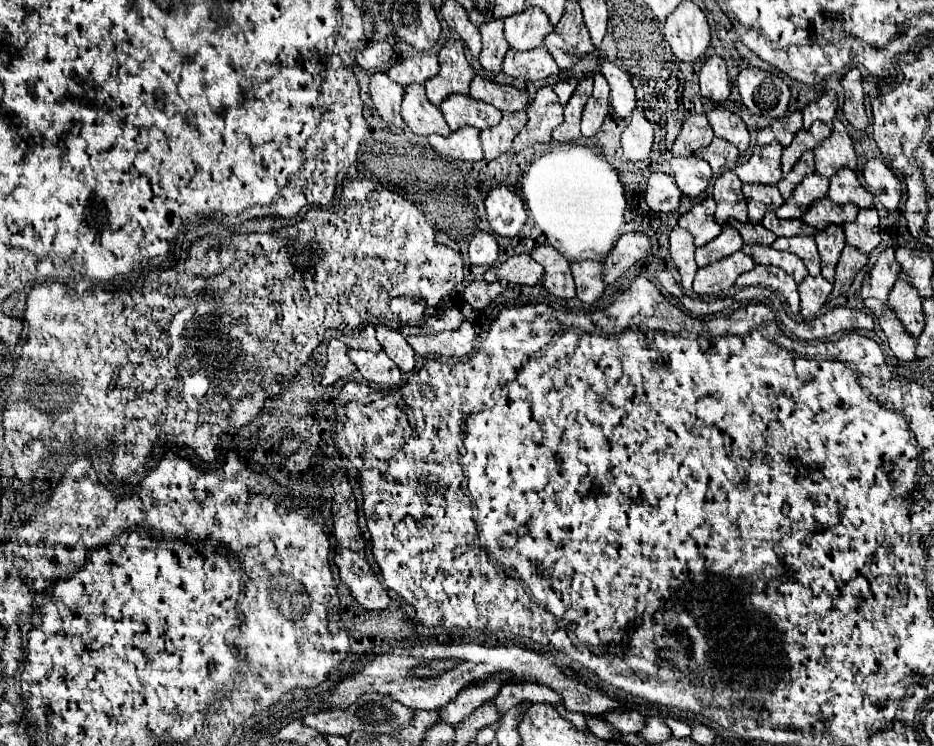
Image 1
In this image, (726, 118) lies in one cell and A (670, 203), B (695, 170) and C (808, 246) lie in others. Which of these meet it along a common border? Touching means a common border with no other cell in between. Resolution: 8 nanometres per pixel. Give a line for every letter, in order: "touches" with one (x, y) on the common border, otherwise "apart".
A: apart
B: apart
C: apart

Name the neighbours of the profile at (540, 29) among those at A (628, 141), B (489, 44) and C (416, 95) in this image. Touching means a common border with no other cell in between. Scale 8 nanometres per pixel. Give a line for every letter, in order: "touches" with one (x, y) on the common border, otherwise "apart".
A: apart
B: touches (504, 34)
C: apart

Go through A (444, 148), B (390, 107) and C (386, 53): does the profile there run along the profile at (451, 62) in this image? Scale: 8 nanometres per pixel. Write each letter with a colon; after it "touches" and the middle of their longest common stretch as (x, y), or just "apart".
A: apart
B: apart
C: apart

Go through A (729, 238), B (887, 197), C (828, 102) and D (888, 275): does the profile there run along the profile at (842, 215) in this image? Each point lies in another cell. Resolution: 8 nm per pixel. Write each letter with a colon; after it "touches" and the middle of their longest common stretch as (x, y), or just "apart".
A: apart
B: apart
C: apart
D: apart

